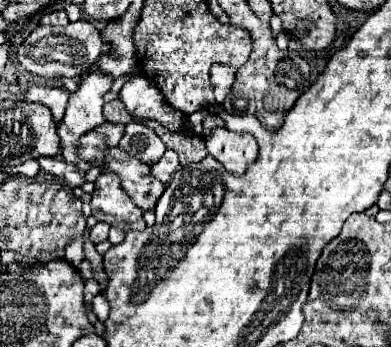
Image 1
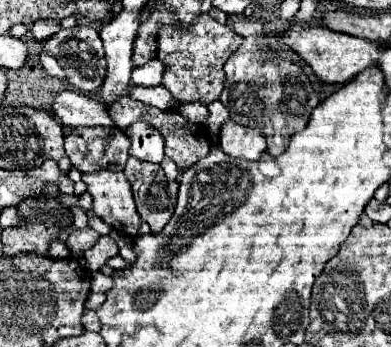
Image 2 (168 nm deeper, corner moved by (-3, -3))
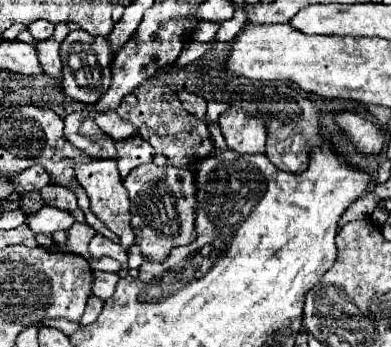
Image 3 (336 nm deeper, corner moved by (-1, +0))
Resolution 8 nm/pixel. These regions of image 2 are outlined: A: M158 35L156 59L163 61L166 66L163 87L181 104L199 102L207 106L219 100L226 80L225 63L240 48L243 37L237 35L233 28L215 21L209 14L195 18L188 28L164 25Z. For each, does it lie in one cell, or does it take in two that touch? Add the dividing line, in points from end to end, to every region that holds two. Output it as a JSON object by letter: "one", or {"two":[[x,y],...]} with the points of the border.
{"A":"one"}

